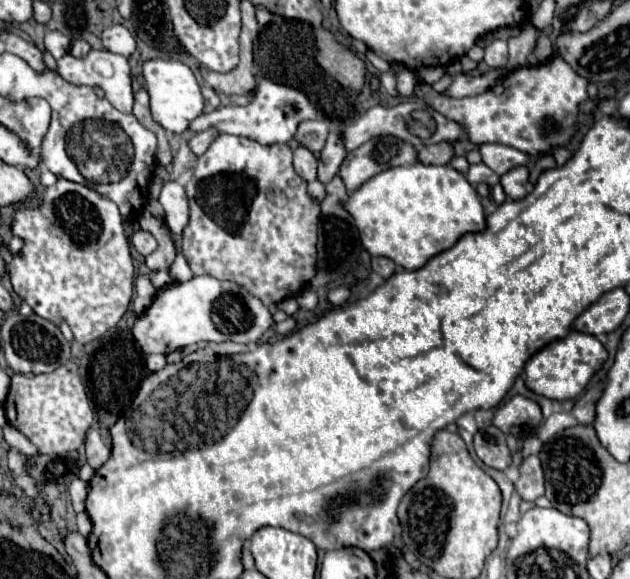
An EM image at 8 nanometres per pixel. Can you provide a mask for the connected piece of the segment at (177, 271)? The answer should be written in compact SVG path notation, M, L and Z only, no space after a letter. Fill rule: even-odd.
M180 256L180 258L176 258L172 262L172 266L170 266L170 278L172 278L172 282L186 282L186 280L192 278L192 270L188 268L186 258Z

